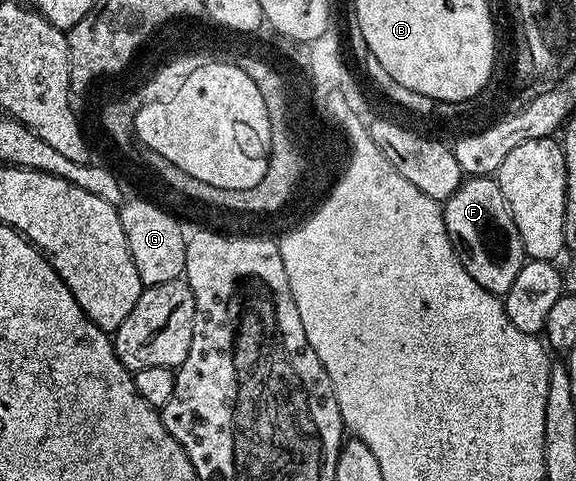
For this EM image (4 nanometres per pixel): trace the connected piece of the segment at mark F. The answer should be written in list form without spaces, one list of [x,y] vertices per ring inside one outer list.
[[[487,176],[462,179],[455,194],[444,201],[443,215],[449,241],[453,243],[453,249],[457,251],[457,257],[461,259],[467,274],[471,274],[471,278],[475,278],[483,290],[504,297],[505,292],[511,290],[511,282],[515,282],[515,274],[519,274],[527,257],[519,230],[496,179]]]

